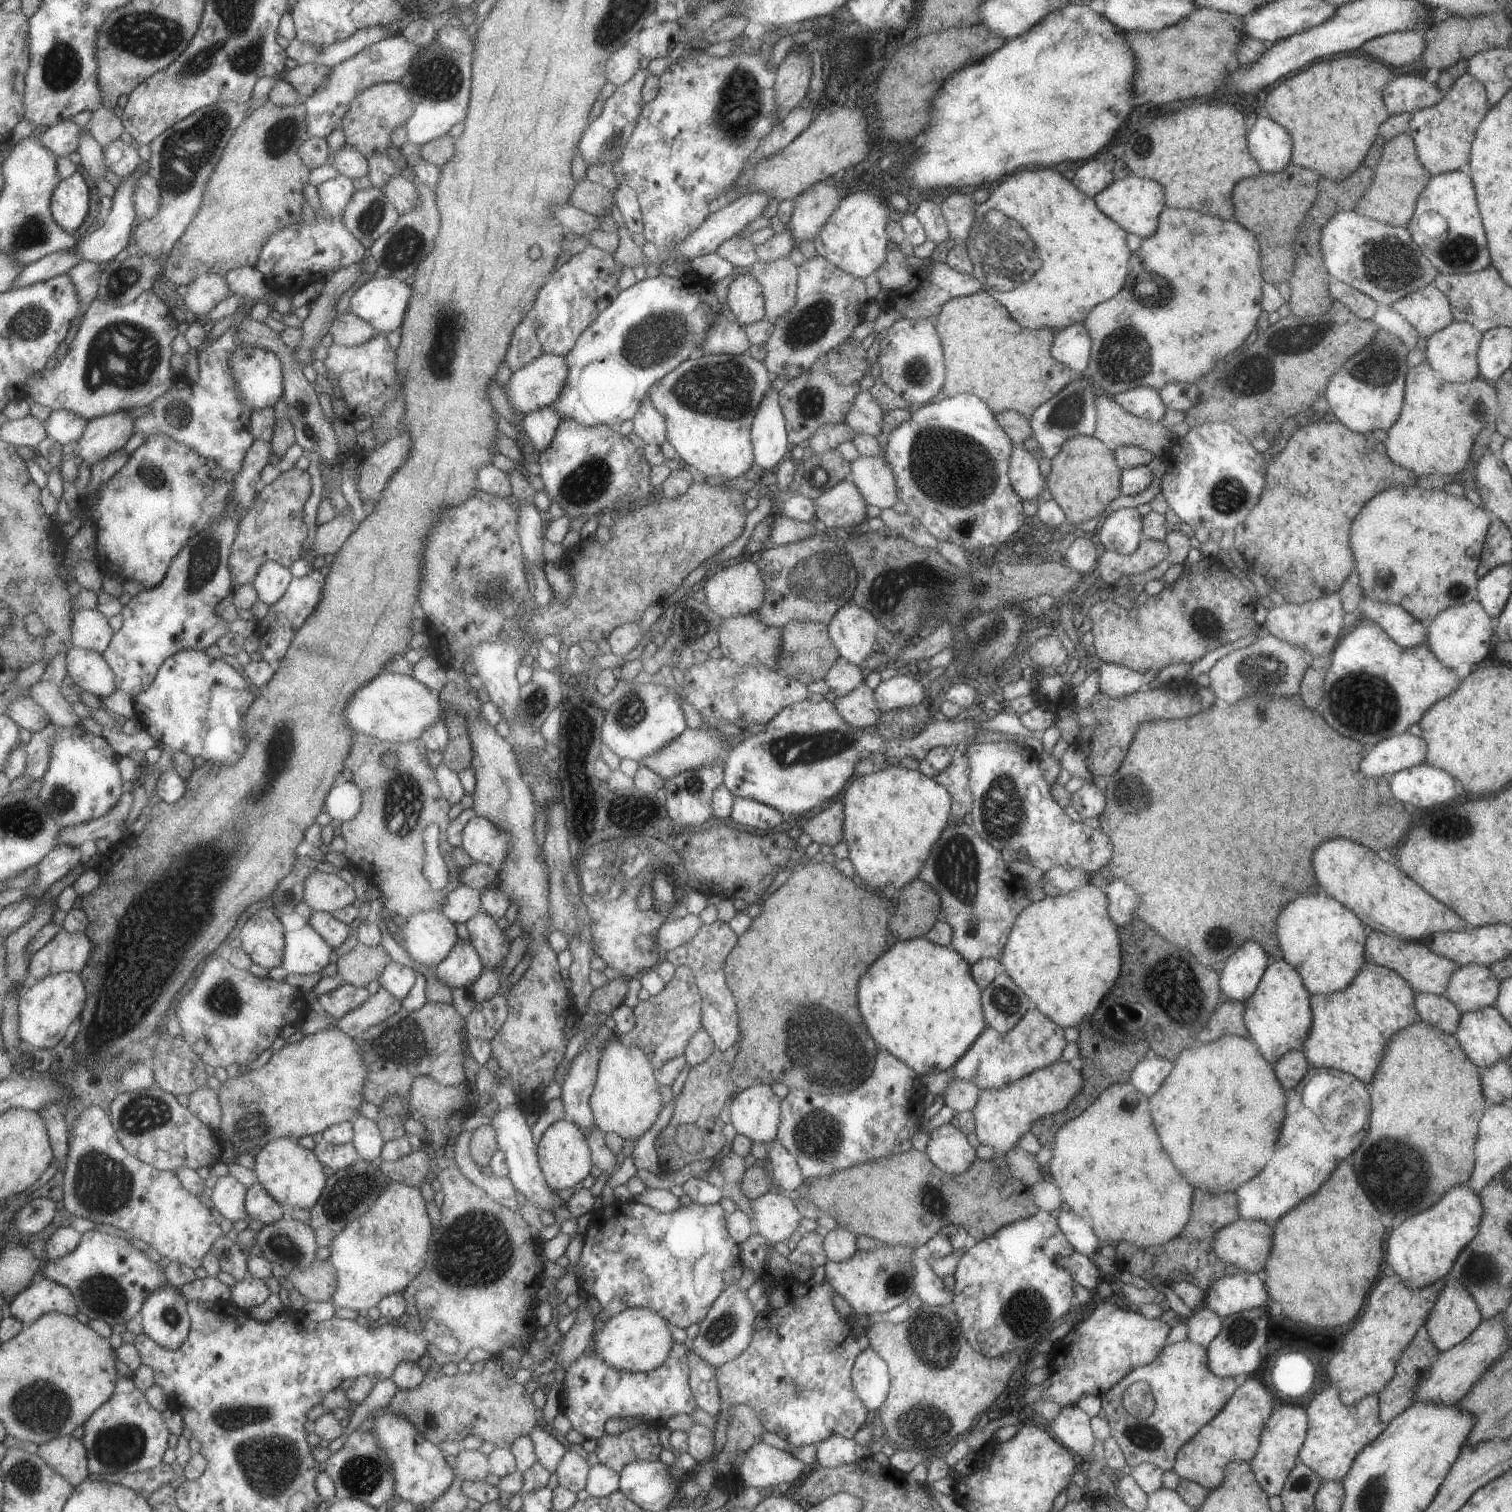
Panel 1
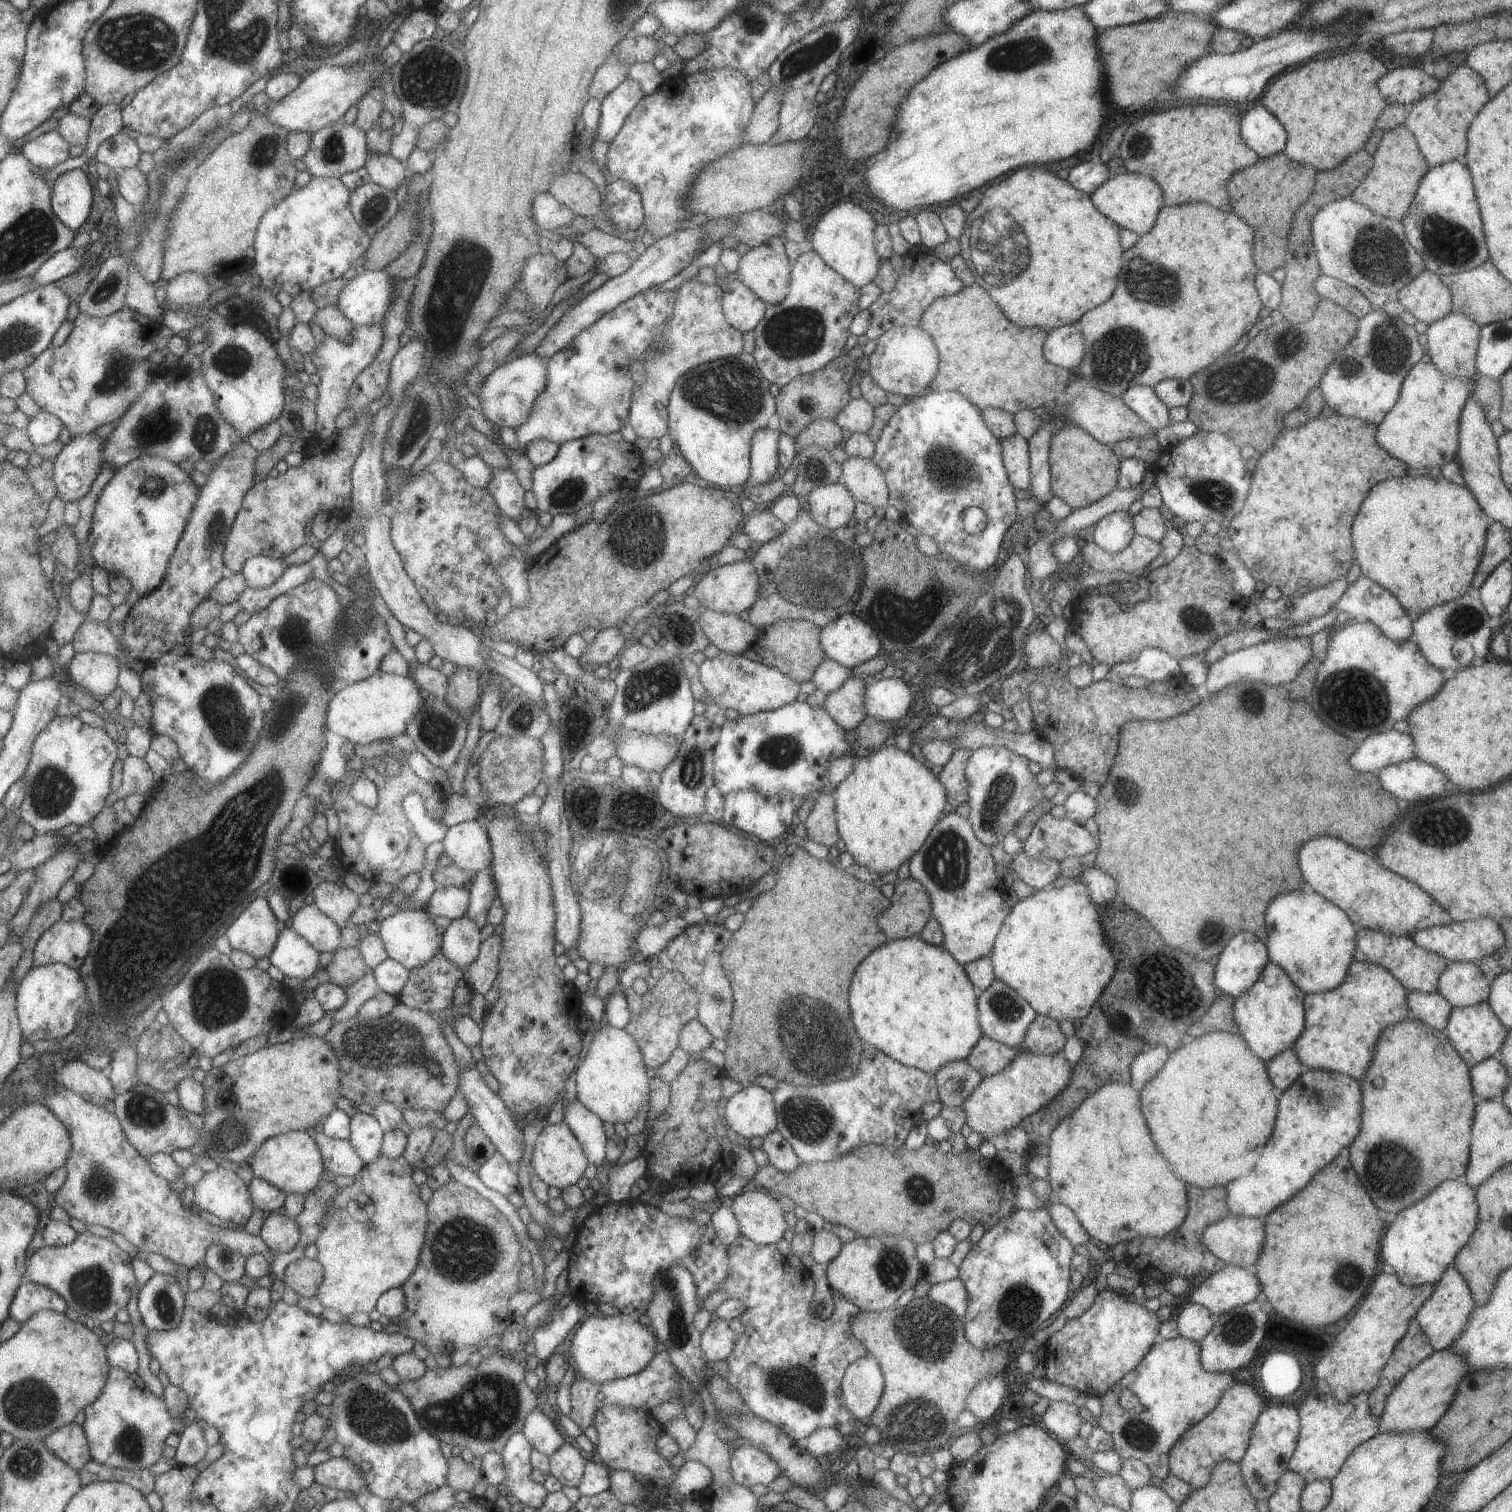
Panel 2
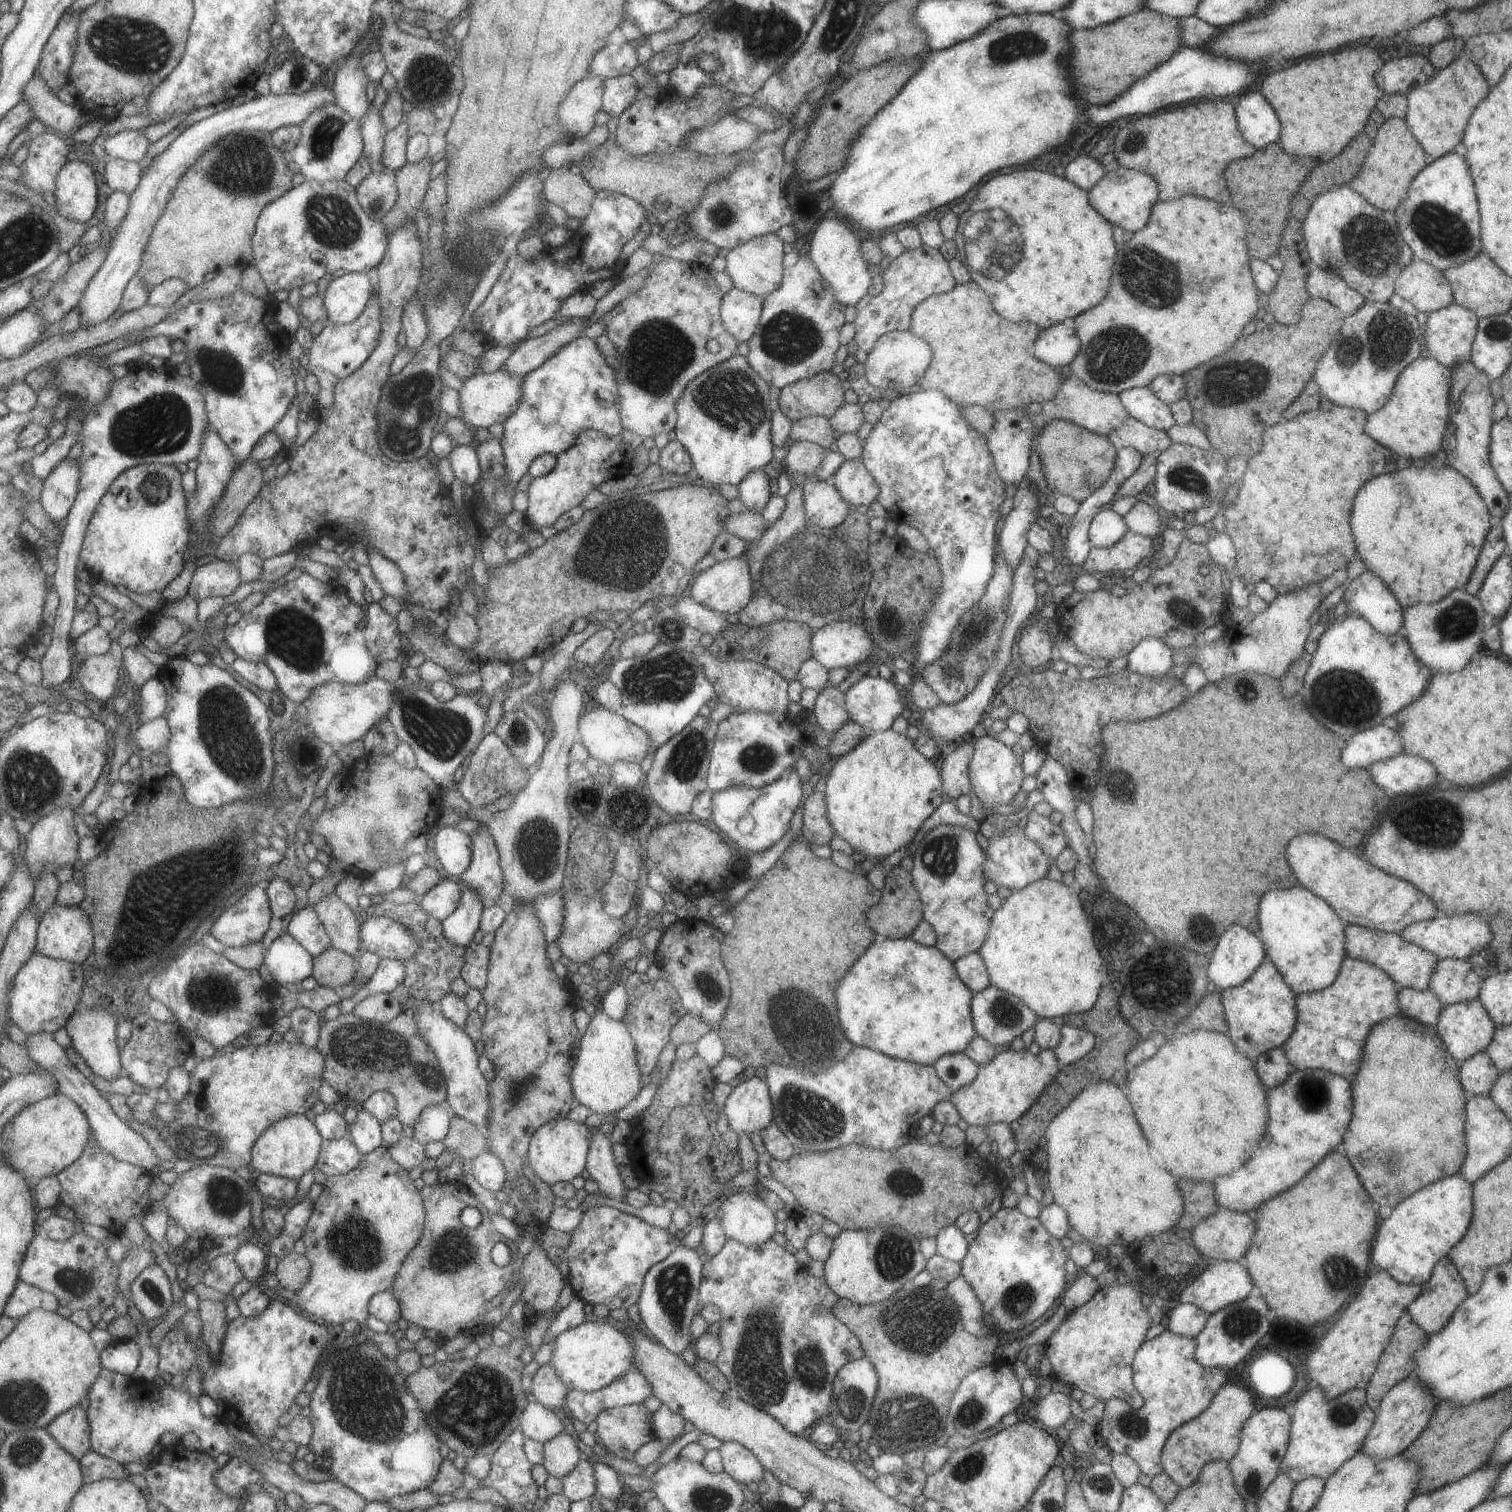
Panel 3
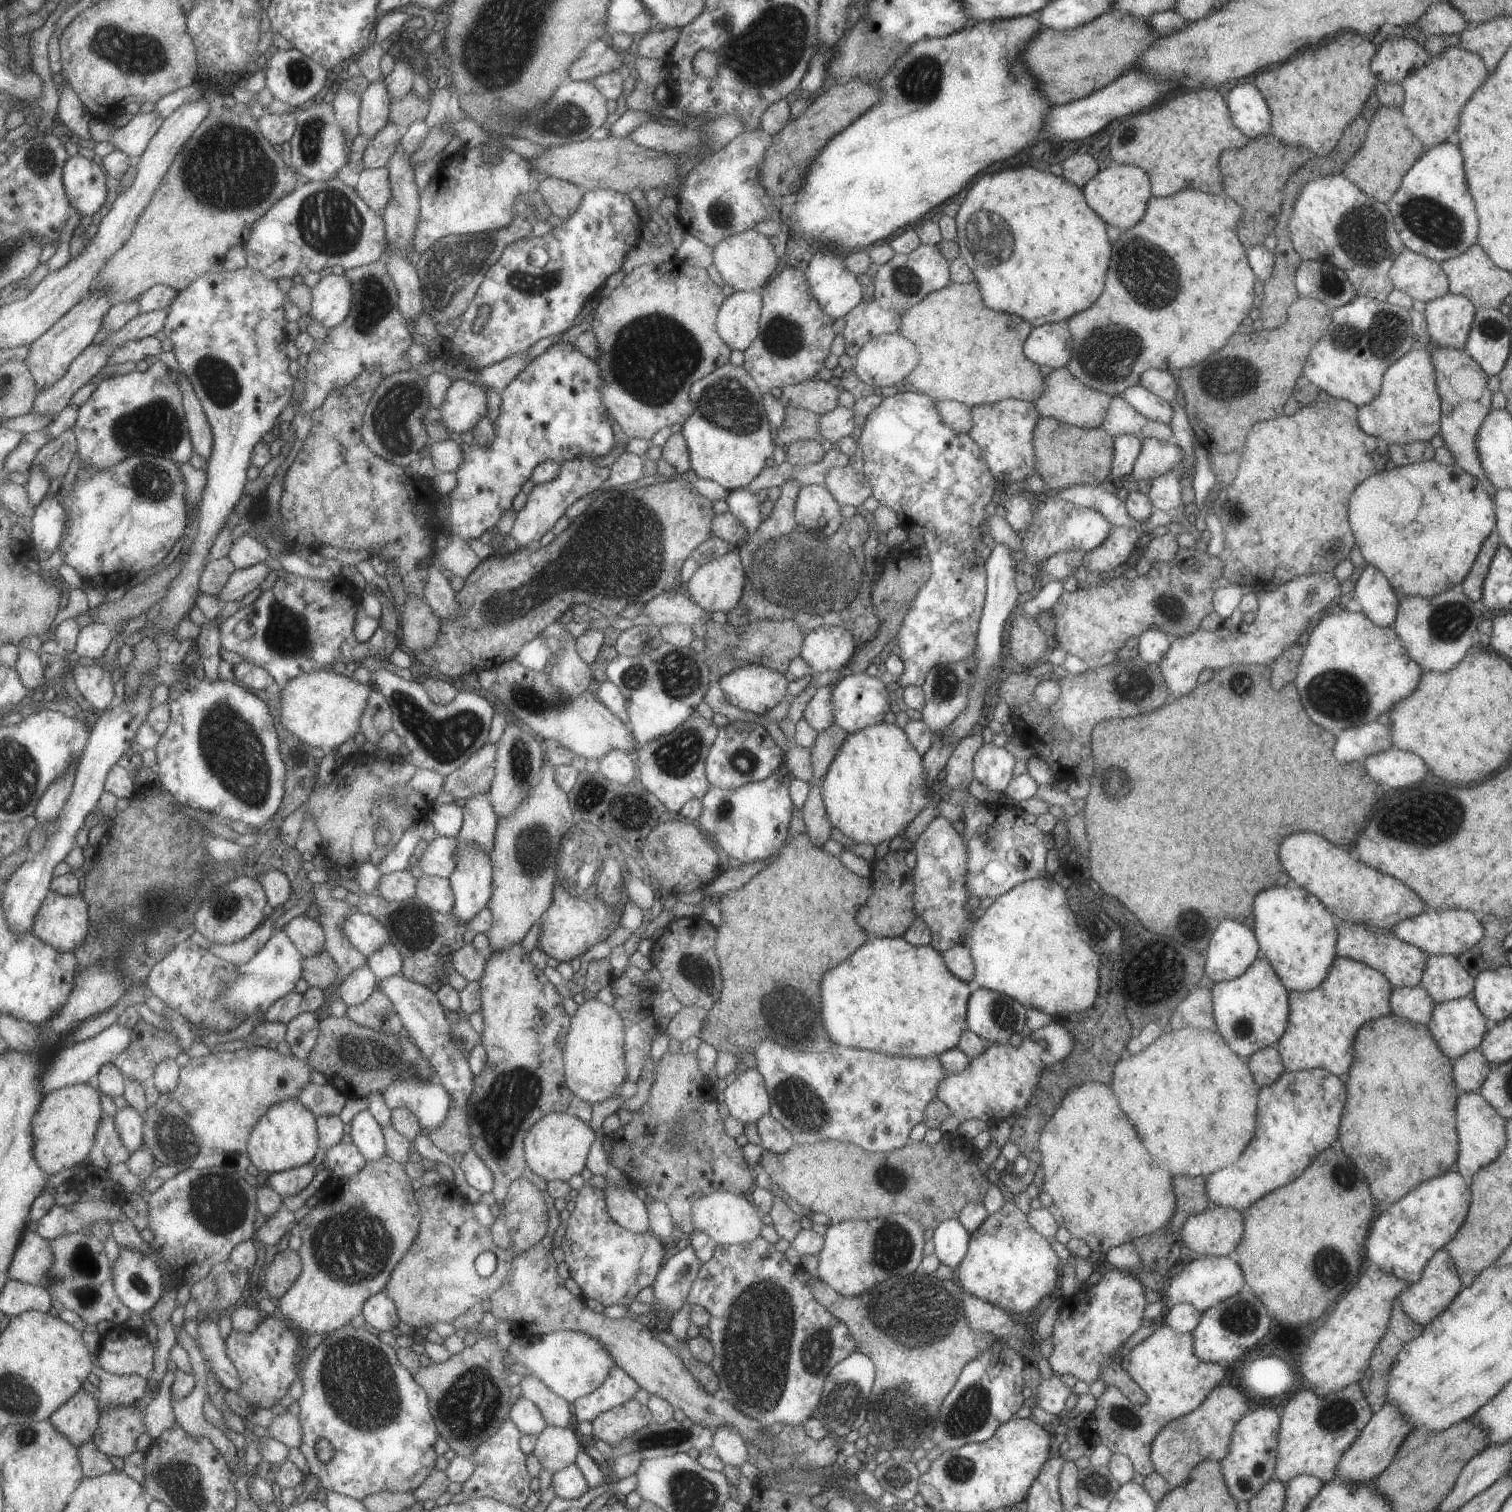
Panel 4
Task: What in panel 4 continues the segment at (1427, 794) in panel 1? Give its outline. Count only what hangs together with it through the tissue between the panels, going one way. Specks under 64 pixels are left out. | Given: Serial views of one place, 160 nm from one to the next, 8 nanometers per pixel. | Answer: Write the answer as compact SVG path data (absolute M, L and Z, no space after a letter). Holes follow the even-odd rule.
M1395 747L1367 756L1363 760L1363 767L1375 784L1381 782L1395 790L1421 782L1423 776L1430 774L1420 757Z

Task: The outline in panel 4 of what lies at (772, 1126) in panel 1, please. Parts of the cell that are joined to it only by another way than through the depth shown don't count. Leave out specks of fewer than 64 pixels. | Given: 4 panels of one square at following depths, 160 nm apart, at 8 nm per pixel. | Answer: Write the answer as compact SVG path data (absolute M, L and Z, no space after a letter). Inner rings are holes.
M753 1068L729 1078L720 1098L727 1106L729 1115L743 1125L756 1123L761 1116L769 1113L769 1098L763 1078Z

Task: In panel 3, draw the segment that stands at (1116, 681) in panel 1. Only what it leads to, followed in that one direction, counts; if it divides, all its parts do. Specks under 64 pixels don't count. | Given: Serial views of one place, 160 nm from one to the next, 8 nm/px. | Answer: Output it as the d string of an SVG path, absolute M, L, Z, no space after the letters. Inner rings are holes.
M1145 637L1127 656L1127 670L1148 677L1162 677L1173 666L1173 650L1161 639Z

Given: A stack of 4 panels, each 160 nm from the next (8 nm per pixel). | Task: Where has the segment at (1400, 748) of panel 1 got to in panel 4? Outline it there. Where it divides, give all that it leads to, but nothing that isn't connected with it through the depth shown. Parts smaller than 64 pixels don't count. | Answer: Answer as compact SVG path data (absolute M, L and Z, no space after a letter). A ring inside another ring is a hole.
M1376 721L1363 726L1347 728L1337 736L1333 756L1337 762L1361 762L1379 752L1392 748L1391 730Z

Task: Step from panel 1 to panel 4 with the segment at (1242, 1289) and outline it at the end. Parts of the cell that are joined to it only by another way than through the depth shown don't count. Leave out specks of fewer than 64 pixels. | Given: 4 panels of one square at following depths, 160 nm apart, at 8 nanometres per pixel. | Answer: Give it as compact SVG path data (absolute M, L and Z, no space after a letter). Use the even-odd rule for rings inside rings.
M1228 1257L1197 1258L1183 1266L1181 1270L1173 1273L1167 1290L1162 1293L1164 1309L1175 1306L1178 1303L1188 1303L1199 1313L1219 1302L1238 1294L1244 1285L1244 1278L1239 1266Z

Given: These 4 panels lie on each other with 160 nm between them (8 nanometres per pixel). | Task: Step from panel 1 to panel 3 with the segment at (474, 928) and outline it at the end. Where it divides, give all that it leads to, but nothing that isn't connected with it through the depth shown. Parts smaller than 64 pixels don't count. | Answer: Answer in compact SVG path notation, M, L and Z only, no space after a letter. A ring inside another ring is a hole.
M483 827L469 835L469 867L457 878L479 896L483 908L495 903L503 892L497 848L490 833Z

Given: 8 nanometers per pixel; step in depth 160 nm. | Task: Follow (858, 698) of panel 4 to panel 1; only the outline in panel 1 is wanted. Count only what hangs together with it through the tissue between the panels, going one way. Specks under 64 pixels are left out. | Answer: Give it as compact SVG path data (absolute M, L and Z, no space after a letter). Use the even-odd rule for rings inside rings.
M910 674L881 681L874 690L874 699L881 713L928 701L922 680L914 680Z

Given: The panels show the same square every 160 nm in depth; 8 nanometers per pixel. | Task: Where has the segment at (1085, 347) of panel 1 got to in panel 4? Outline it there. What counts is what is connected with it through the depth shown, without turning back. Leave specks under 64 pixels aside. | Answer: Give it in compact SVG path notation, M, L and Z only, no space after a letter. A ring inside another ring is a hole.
M1060 321L1032 327L1023 342L1022 352L1027 360L1037 366L1057 369L1067 364L1071 346L1067 321Z

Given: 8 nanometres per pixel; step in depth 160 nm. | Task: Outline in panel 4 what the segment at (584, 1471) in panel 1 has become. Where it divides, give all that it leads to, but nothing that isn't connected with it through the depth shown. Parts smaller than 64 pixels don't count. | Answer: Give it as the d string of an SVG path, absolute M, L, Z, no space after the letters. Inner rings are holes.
M546 1425L537 1434L533 1448L533 1456L539 1460L539 1465L549 1473L558 1472L574 1463L576 1454L581 1450L582 1443L569 1428Z

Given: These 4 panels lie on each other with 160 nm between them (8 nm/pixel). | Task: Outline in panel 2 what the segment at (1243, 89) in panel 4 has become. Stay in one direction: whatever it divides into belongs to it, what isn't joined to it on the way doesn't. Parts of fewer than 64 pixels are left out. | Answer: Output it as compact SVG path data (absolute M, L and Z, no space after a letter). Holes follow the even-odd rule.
M1264 106L1243 109L1240 135L1259 159L1280 153L1286 145L1285 129Z

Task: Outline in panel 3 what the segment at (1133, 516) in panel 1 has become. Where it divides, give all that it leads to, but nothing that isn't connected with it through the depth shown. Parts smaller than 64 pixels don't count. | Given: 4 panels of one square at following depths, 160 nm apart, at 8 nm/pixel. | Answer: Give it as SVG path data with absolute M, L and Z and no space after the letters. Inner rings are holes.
M1109 508L1100 509L1091 518L1088 529L1088 540L1092 547L1109 548L1113 546L1123 534L1127 526L1121 515Z

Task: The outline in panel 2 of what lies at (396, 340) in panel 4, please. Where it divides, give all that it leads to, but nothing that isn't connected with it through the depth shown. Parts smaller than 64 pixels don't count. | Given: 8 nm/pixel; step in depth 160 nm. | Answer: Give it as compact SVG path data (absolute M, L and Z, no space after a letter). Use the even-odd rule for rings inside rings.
M355 325L352 328L351 339L347 343L333 337L327 337L322 343L316 343L315 350L310 356L310 360L316 368L315 374L320 380L316 386L318 396L313 400L316 410L315 438L326 439L334 434L336 416L348 406L349 387L376 357L383 342L383 335L381 325Z

